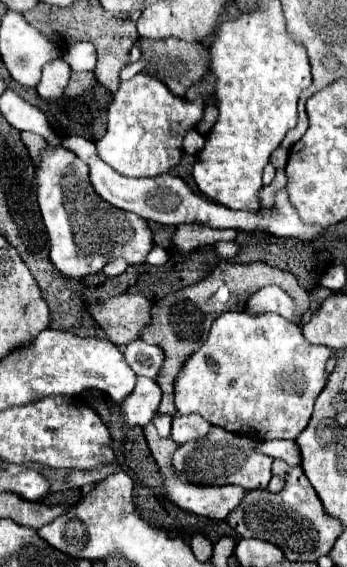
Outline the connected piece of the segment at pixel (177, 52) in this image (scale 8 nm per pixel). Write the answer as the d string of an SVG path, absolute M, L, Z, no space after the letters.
M138 38L136 44L142 48L142 58L146 60L146 68L142 72L148 72L150 76L162 80L172 94L182 98L186 90L196 84L206 72L208 72L208 48L200 42L182 42L178 38L164 38L164 40L150 40L150 38Z

